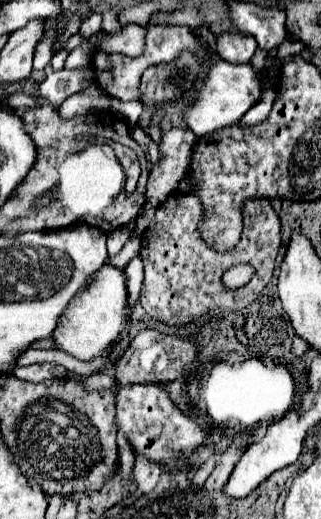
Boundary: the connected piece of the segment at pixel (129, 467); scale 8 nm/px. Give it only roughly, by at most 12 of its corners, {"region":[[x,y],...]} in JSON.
{"region":[[117,434],[117,446],[125,480],[131,478],[135,452],[131,444]]}

